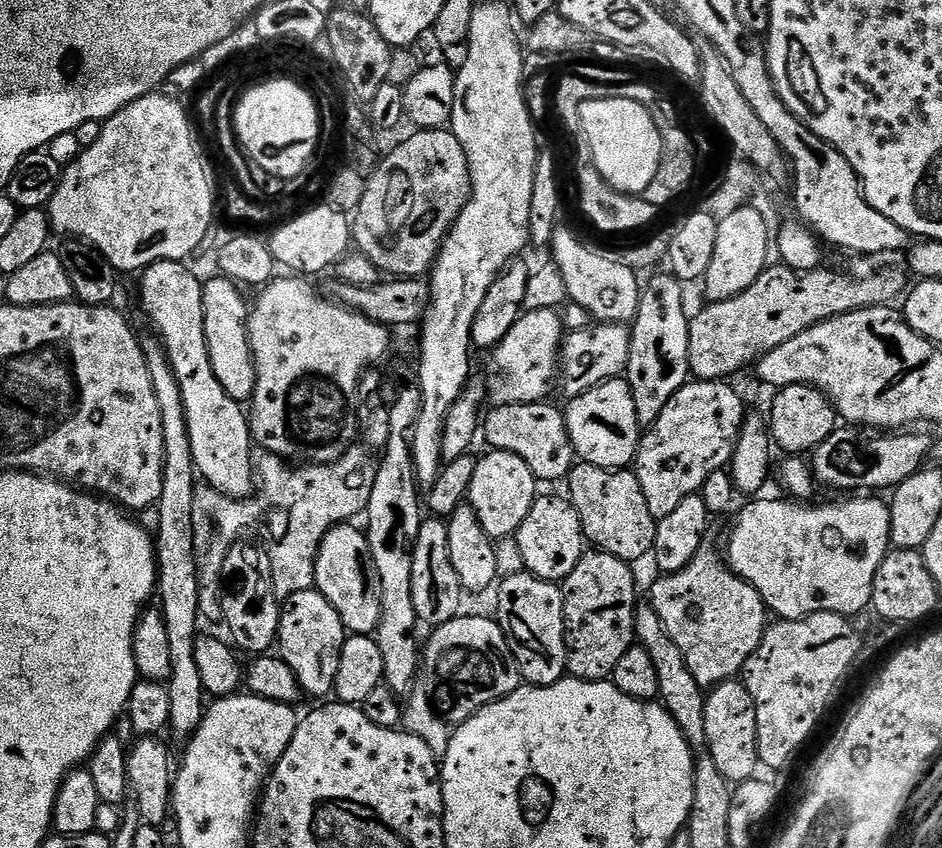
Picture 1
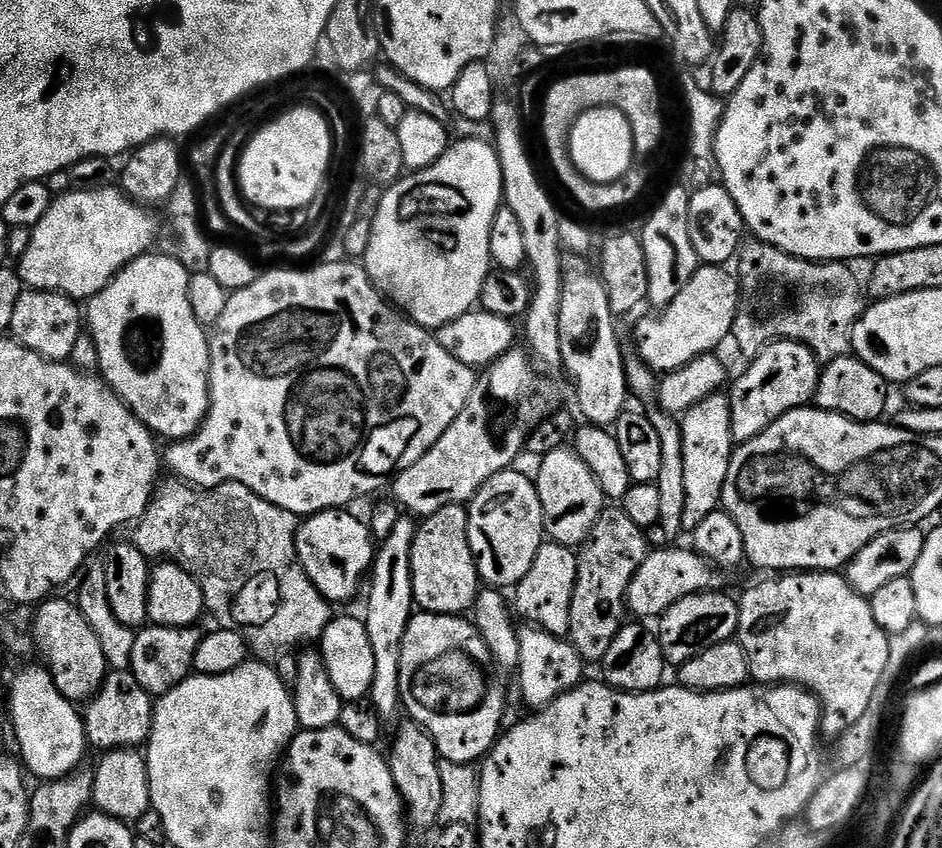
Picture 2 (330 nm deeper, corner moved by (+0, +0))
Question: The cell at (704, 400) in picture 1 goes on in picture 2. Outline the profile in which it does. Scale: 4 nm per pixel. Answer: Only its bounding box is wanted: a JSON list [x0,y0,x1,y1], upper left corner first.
[728,339,822,441]

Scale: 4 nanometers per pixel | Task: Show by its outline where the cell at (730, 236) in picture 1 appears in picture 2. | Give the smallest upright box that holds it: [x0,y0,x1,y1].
[636,266,742,374]

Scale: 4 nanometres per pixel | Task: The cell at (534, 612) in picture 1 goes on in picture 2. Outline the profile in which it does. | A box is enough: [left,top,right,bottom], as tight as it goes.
[514,542,578,638]

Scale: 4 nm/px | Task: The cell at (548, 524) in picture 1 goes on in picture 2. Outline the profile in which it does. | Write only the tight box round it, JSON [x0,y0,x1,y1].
[534,447,604,549]

